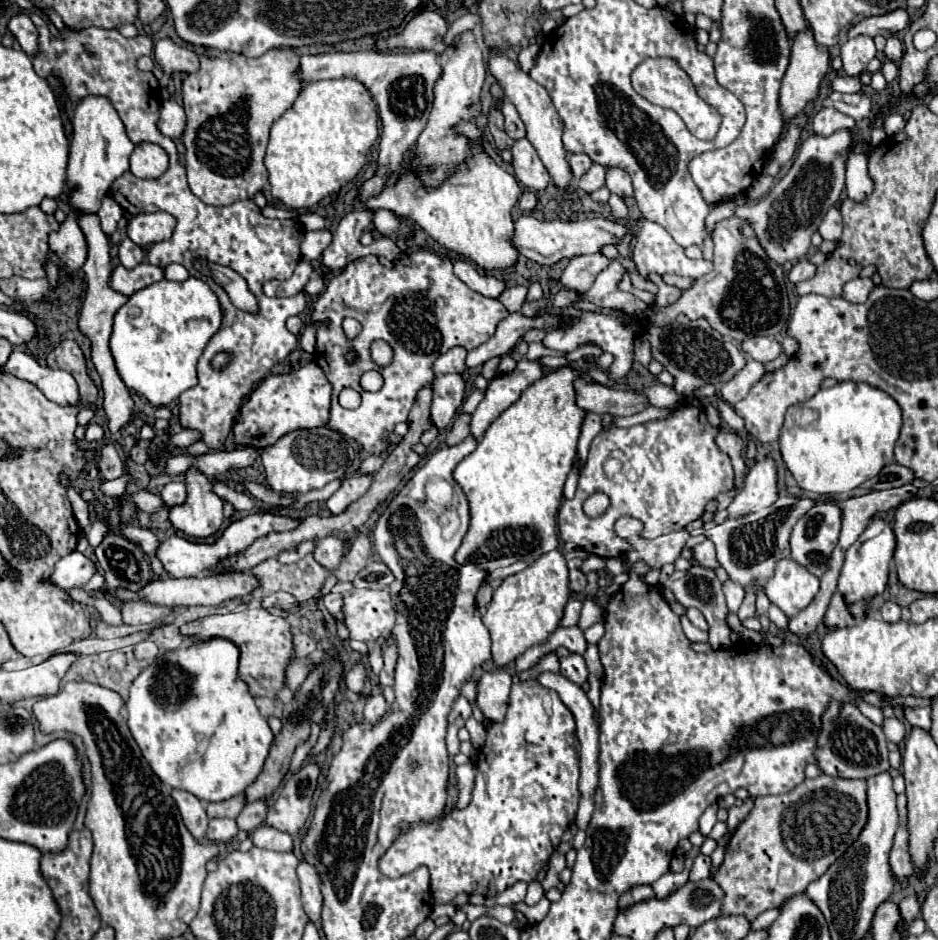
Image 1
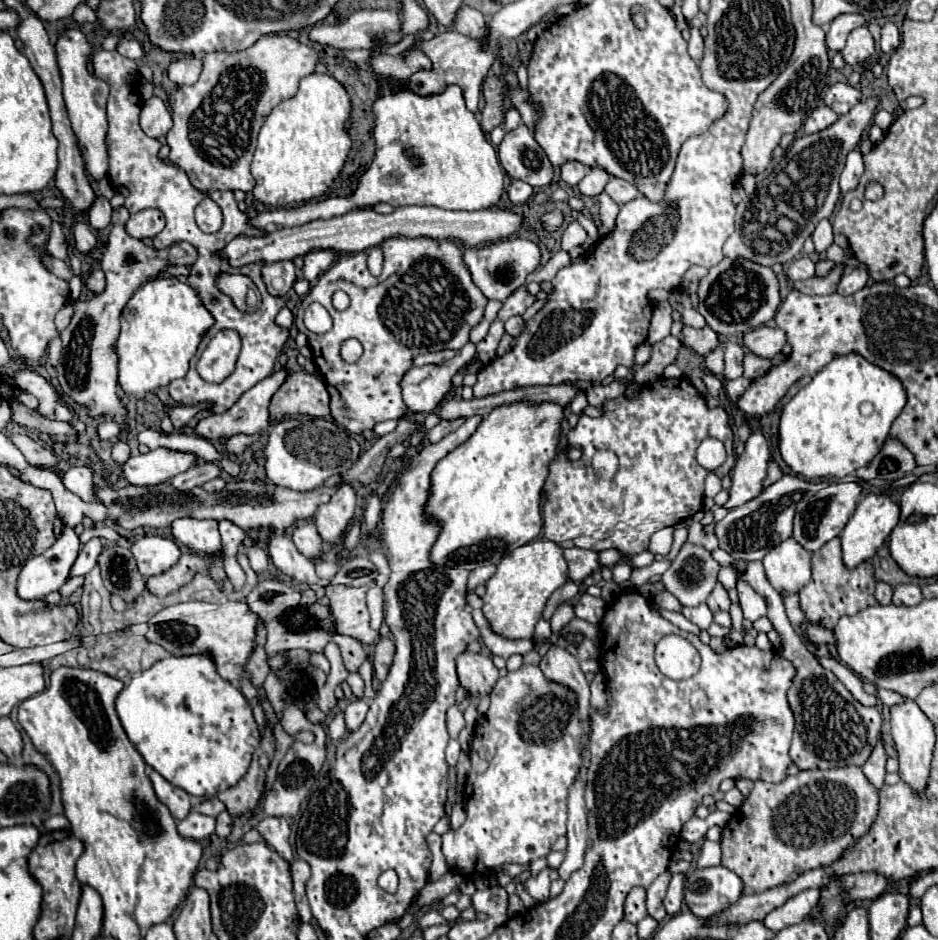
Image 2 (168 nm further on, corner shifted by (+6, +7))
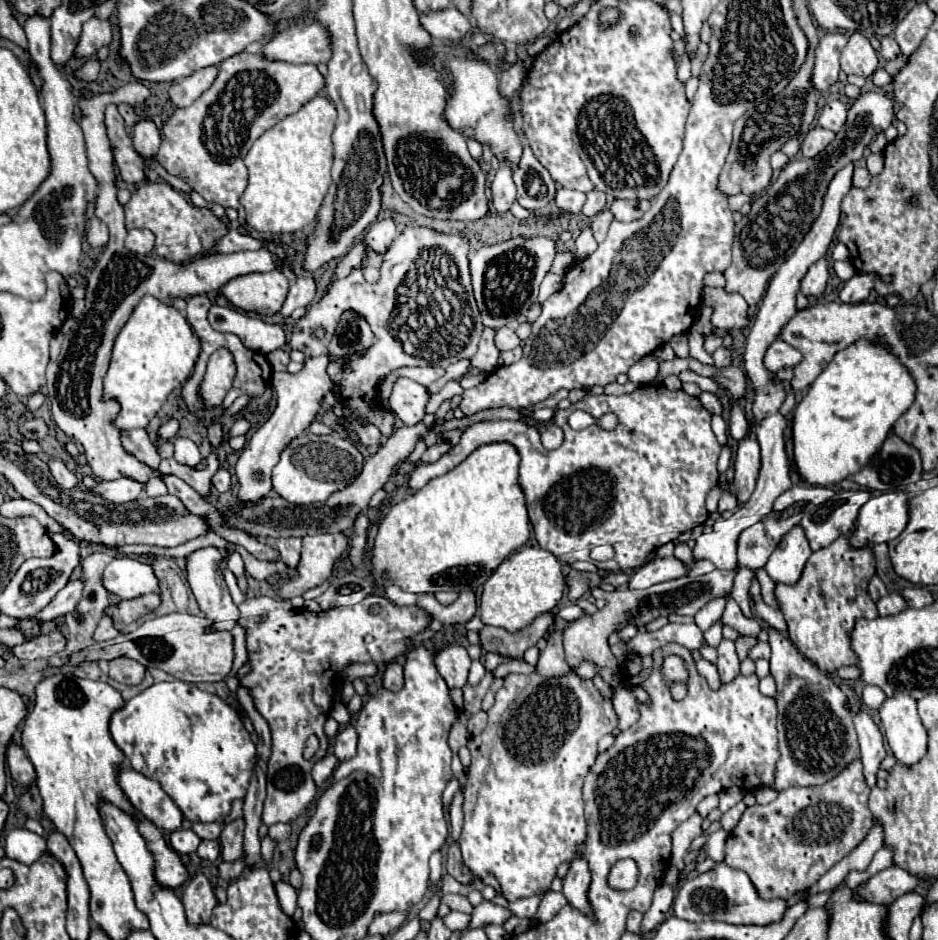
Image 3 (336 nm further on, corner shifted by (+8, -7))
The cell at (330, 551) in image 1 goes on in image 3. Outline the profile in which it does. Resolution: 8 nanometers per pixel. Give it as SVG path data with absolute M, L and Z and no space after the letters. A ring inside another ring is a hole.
M278 538L276 540L276 548L280 552L280 560L294 568L300 560L300 548L302 548L302 540L300 538Z

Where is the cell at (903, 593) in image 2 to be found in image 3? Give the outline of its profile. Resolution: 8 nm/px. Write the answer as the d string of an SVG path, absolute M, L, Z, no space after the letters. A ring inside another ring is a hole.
M892 592L892 594L884 596L884 598L880 598L876 602L876 608L878 608L880 616L890 616L890 614L902 612L906 608L906 602L904 602L904 598L898 592Z

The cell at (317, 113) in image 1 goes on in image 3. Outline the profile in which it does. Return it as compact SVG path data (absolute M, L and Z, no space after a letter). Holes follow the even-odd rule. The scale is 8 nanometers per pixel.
M316 96L296 114L286 116L266 130L244 158L248 168L248 188L240 196L250 228L262 234L294 234L316 220L322 198L330 186L332 132L336 108L328 98Z

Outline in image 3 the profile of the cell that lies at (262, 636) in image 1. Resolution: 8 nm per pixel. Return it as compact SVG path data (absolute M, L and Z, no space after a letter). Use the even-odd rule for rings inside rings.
M174 612L160 618L150 618L140 624L140 628L120 634L114 640L96 642L68 658L64 666L84 666L88 662L114 660L118 656L132 658L146 668L160 668L166 674L194 684L194 682L218 682L224 680L232 668L232 634L230 632L214 632L208 628L210 620L192 616L186 612Z

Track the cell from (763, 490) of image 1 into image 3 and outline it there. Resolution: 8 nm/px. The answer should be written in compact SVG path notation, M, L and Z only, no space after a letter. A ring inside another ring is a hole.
M746 436L738 442L734 456L734 486L738 504L744 504L752 496L758 472L760 472L760 446L754 438Z

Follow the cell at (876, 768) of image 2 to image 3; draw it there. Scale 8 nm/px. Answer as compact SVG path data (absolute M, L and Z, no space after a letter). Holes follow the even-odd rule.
M864 710L854 714L854 726L856 726L856 734L858 734L858 744L860 744L864 776L866 776L868 786L874 788L876 786L876 772L880 768L882 758L886 756L884 738L882 738L878 726L874 724L874 720Z

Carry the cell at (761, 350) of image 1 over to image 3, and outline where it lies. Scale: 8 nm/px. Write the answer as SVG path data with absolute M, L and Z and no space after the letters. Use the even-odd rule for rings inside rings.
M776 340L776 342L768 348L768 352L766 352L766 356L764 356L764 366L766 366L770 372L776 374L780 368L794 368L800 360L802 360L802 354L800 354L796 348L792 348L792 346L786 344L784 340Z

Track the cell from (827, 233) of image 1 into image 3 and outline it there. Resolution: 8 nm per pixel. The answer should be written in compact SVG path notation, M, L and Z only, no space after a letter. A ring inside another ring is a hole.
M820 260L820 262L816 262L810 270L808 270L808 274L804 276L804 280L802 280L802 286L800 286L800 290L806 294L806 296L822 296L824 294L824 290L826 290L826 282L828 282L828 266L826 266L826 260Z

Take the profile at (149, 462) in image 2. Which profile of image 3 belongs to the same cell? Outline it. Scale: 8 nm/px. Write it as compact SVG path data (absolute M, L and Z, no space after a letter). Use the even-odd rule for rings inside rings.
M120 478L120 480L112 480L112 482L98 482L94 488L90 488L88 492L102 496L108 502L116 502L116 504L124 504L130 500L136 500L142 492L144 492L144 484L134 482L130 478Z

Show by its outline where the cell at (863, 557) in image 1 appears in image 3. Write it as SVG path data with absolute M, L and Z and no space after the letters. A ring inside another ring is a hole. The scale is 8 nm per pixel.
M882 492L872 496L858 514L858 524L852 530L852 546L864 546L874 542L894 540L908 522L908 494L906 492Z

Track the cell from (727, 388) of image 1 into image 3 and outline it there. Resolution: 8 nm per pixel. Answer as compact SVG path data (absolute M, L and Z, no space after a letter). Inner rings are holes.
M720 346L718 350L712 352L712 358L714 358L714 364L718 368L724 368L724 366L730 366L730 350L726 346Z

